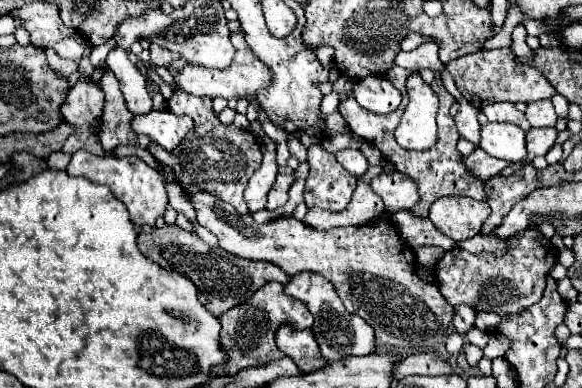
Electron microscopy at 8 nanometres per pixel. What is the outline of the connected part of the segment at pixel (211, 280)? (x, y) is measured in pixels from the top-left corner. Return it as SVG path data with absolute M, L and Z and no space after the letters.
M163 226L155 228L153 232L139 234L139 250L153 262L161 264L167 270L181 272L199 290L199 300L207 306L207 310L213 316L221 316L223 312L231 310L237 304L243 304L249 300L261 286L265 286L271 280L277 280L281 284L289 282L289 276L281 272L275 264L269 262L253 262L253 260L243 260L239 256L233 256L225 252L219 246L209 246L205 244L197 234L185 232L179 226Z

